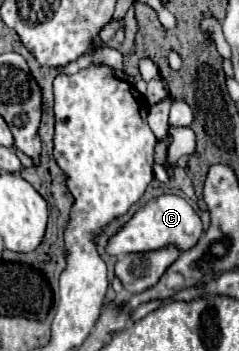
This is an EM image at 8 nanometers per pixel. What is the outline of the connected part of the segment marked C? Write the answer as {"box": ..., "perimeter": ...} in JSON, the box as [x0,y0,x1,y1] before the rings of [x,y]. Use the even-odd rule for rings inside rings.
{"box":[108,195,202,255],"perimeter":[[[162,195],[158,199],[152,199],[148,205],[144,205],[126,225],[124,229],[110,239],[108,253],[110,255],[126,255],[126,253],[140,253],[140,251],[156,251],[168,245],[178,247],[180,251],[192,249],[200,237],[202,237],[202,221],[198,213],[178,195]]]}

